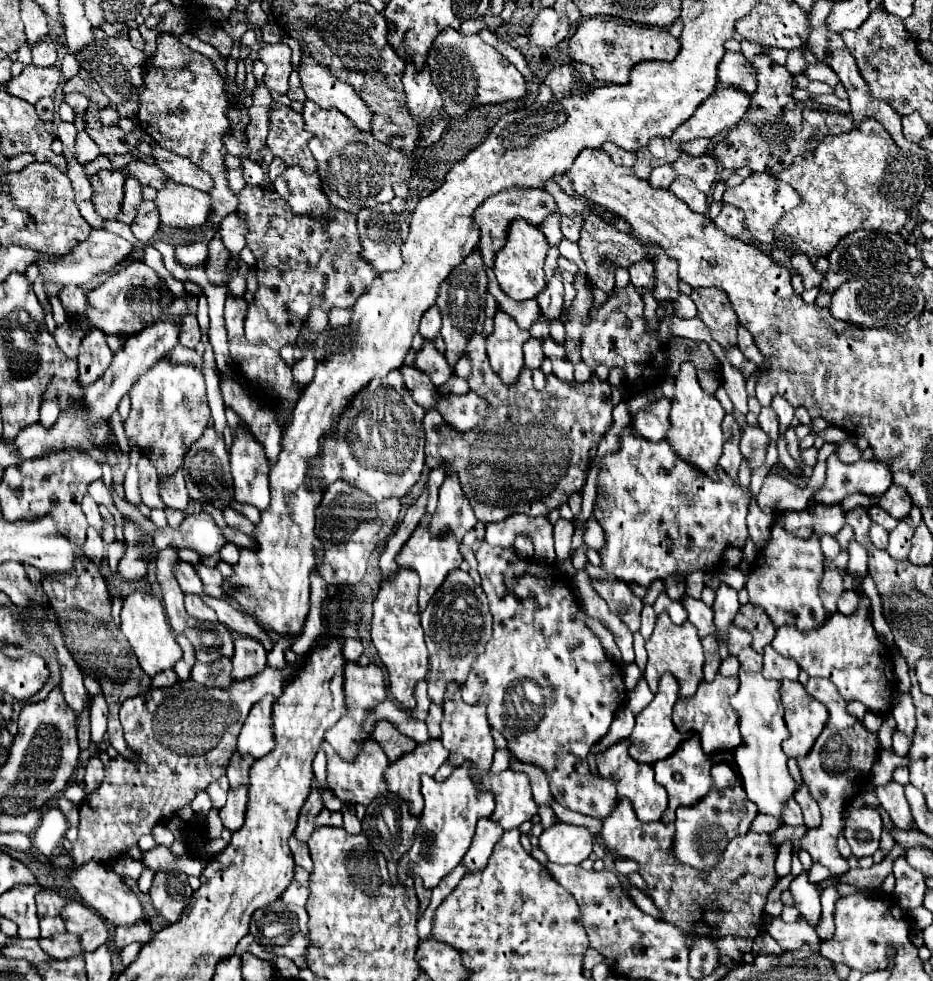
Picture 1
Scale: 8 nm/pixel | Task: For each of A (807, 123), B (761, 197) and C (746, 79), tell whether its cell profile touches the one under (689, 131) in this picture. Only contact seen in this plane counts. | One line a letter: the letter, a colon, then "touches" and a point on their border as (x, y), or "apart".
A: touches (744, 115)
B: apart
C: touches (736, 86)

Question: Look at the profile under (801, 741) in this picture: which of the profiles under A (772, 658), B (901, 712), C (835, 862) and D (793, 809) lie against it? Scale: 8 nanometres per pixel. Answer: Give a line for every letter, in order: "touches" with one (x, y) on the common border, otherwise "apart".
A: touches (789, 680)
B: apart
C: touches (824, 723)
D: apart

